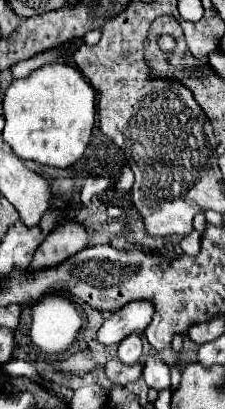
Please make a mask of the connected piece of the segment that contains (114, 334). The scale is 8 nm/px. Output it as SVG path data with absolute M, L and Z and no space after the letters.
M135 300L125 304L123 308L115 310L111 318L103 322L97 332L101 344L119 344L125 336L133 332L143 332L153 318L153 302L149 300Z

